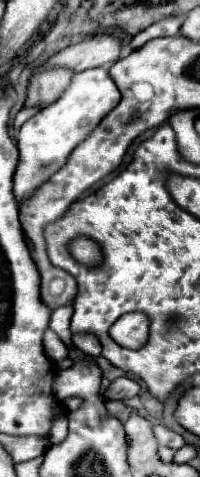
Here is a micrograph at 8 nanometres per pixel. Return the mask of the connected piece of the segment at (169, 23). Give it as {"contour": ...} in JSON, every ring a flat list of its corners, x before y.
{"contour":[[178,16,162,18,160,22,154,22,152,26,148,26,146,30,142,30,140,34,136,34,136,36,130,40,130,48,136,50,138,46,146,44,146,40,152,40,152,38,158,38,158,36,176,36,176,34,180,32,182,22,184,22,184,18,178,18]]}

